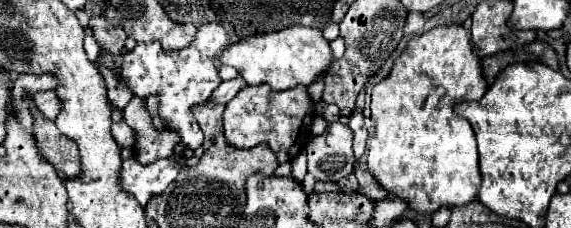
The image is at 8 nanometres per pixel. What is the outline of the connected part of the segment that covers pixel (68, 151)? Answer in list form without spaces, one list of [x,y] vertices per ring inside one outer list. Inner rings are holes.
[[[33,109],[33,135],[35,145],[43,159],[63,173],[63,177],[75,177],[81,171],[77,145],[59,133],[53,121],[47,121]]]

